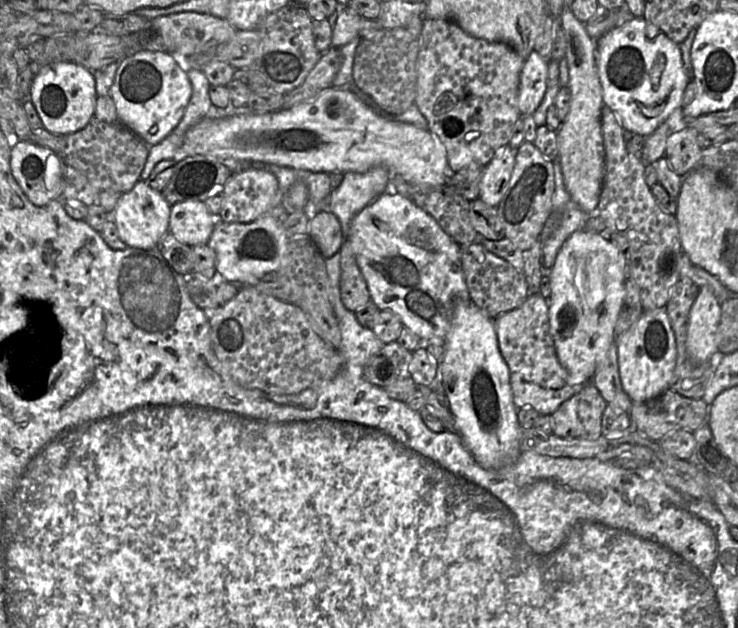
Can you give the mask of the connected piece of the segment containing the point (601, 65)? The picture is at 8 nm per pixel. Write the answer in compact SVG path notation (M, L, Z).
M633 17L616 26L597 40L596 65L602 86L602 98L619 118L625 130L649 136L677 108L689 82L684 69L680 44L659 30L653 39L647 37L648 22Z

